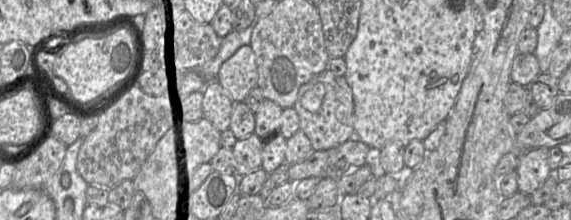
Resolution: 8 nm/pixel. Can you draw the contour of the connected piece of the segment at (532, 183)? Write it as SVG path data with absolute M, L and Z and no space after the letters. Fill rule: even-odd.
M536 148L523 151L516 169L518 190L530 195L553 175L548 164L550 148Z

